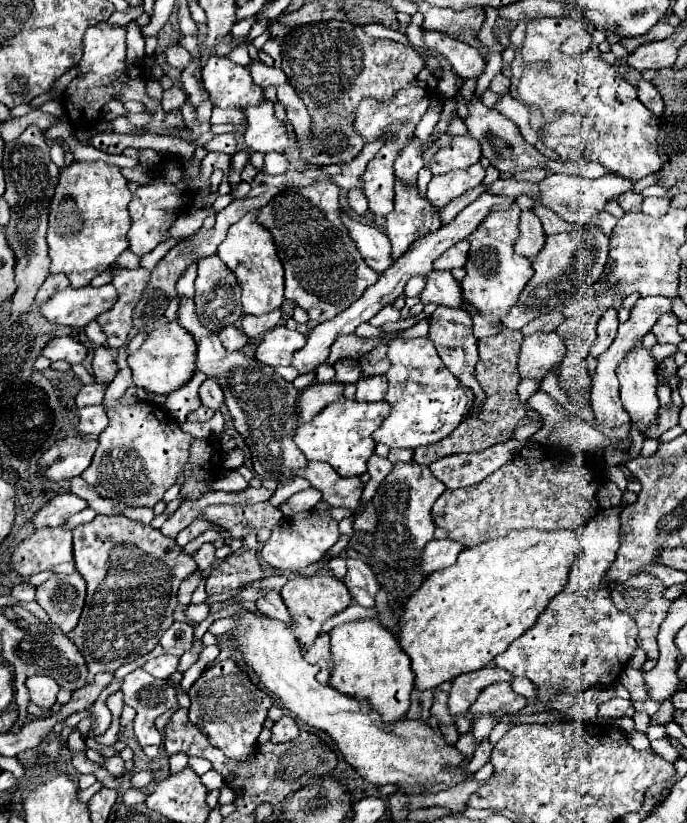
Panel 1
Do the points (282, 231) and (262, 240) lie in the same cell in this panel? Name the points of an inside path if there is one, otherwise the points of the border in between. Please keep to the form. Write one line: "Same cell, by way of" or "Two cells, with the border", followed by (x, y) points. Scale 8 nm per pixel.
Two cells, with the border (258, 210), (258, 223), (261, 223), (262, 227), (269, 229), (269, 232), (273, 235), (279, 258), (284, 266), (284, 297), (286, 299)

